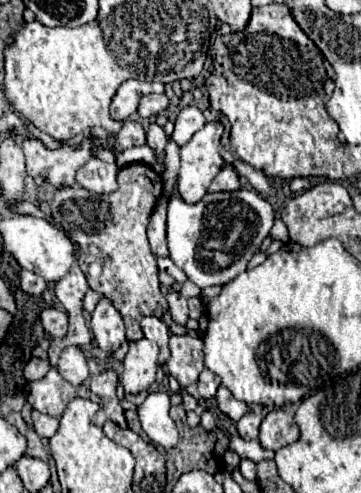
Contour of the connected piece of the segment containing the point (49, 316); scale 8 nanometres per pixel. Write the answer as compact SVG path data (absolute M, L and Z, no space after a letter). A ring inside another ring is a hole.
M44 308L40 314L42 326L46 330L46 334L50 334L52 338L62 338L66 336L68 330L68 316L64 310L58 308Z

